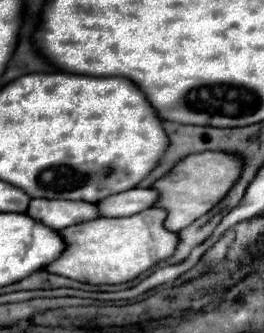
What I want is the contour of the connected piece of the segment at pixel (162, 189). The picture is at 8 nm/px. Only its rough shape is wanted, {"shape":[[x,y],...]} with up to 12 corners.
{"shape":[[192,153],[160,177],[154,207],[172,233],[208,213],[240,177],[230,153]]}

